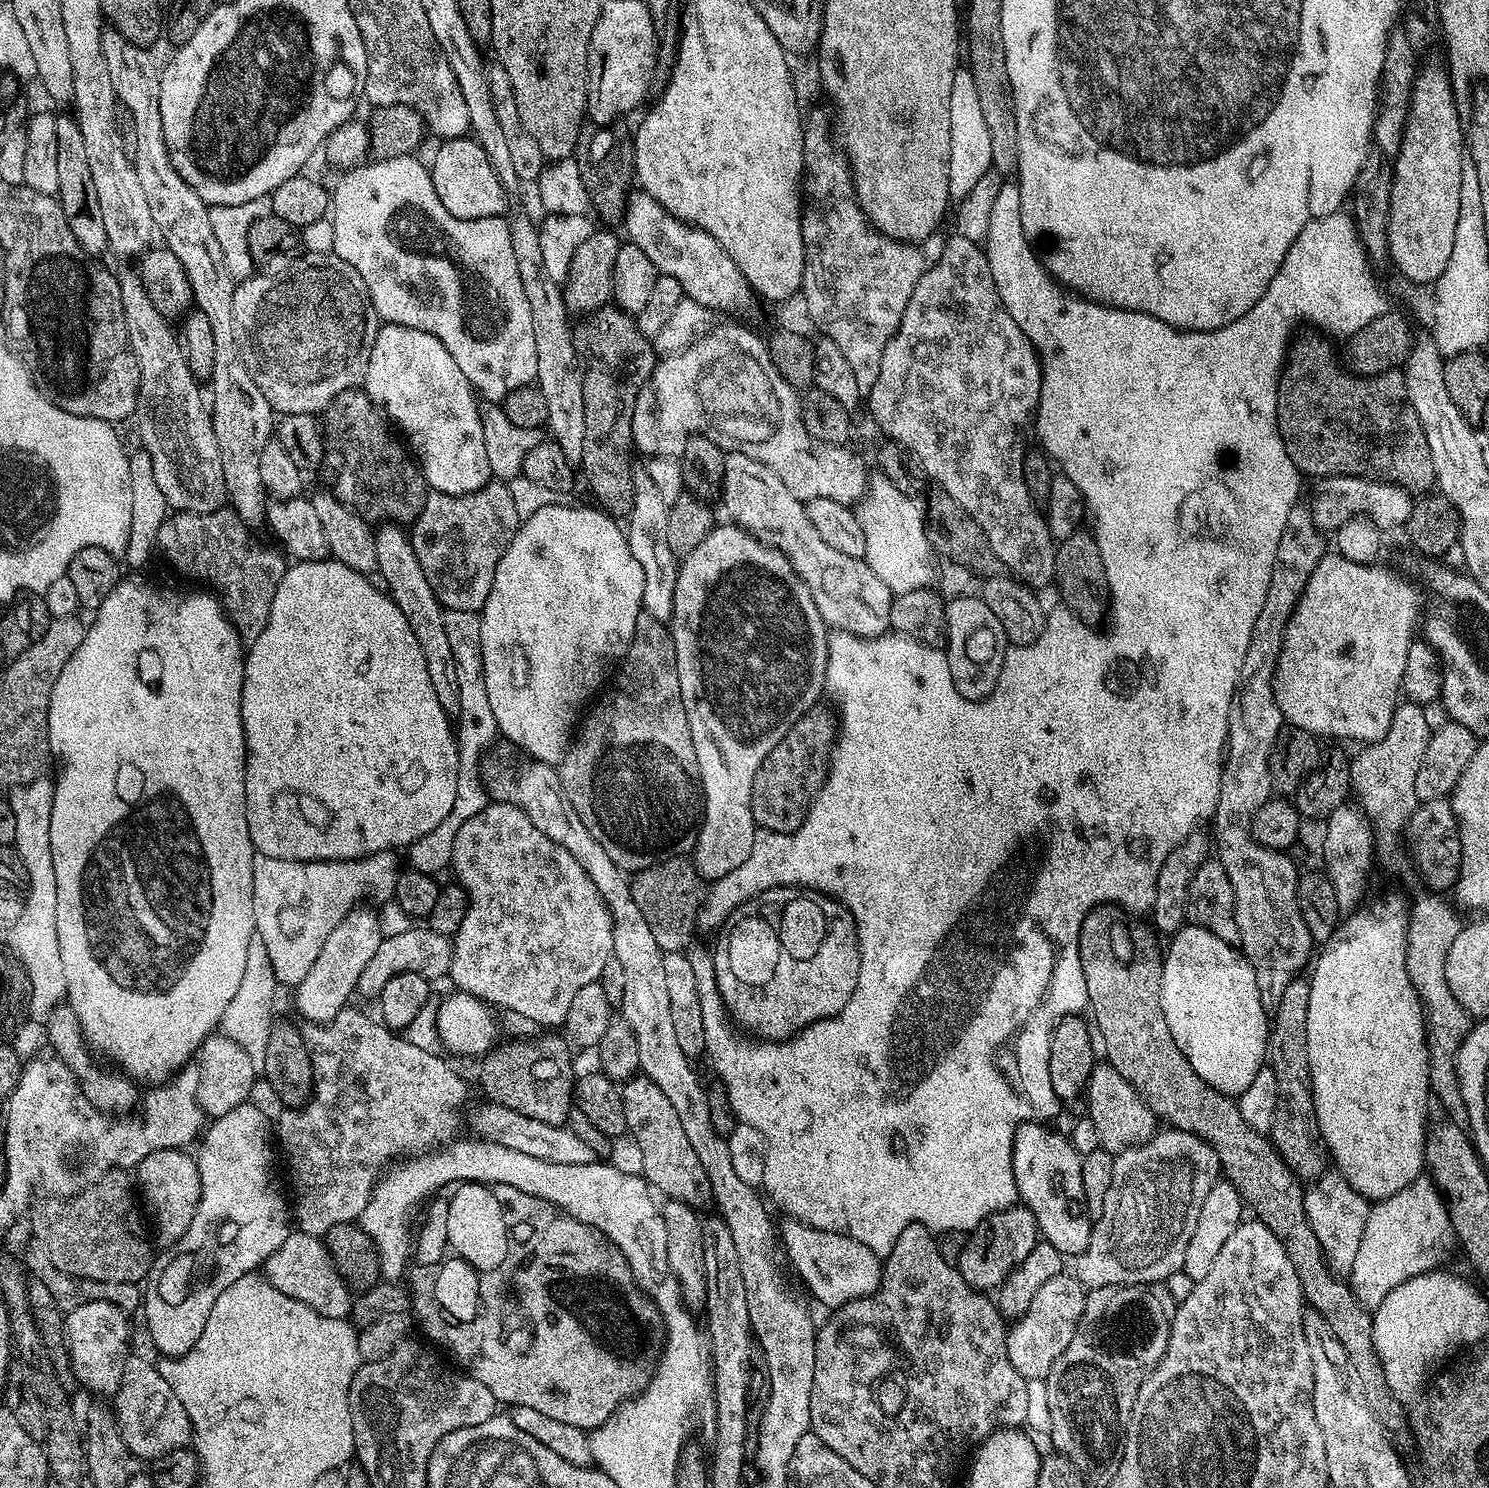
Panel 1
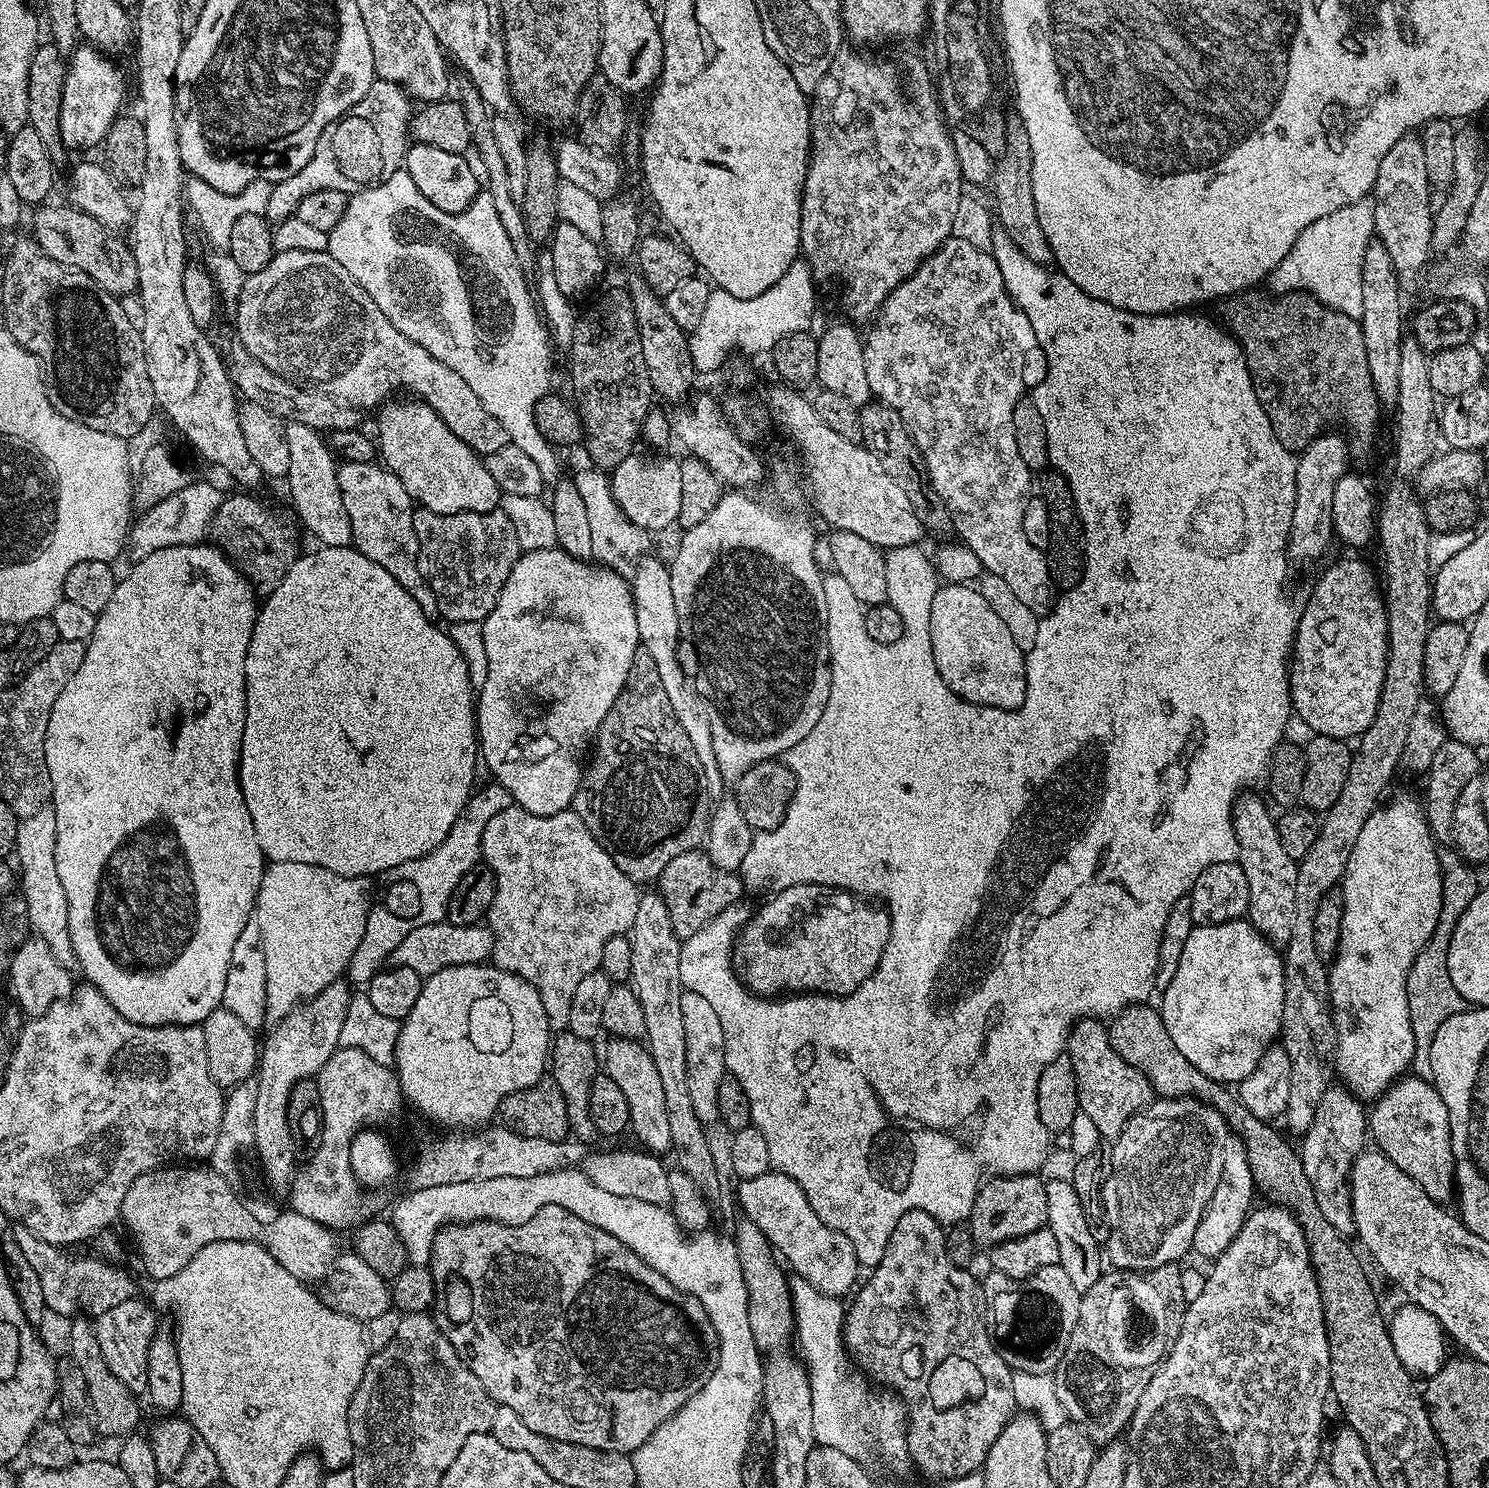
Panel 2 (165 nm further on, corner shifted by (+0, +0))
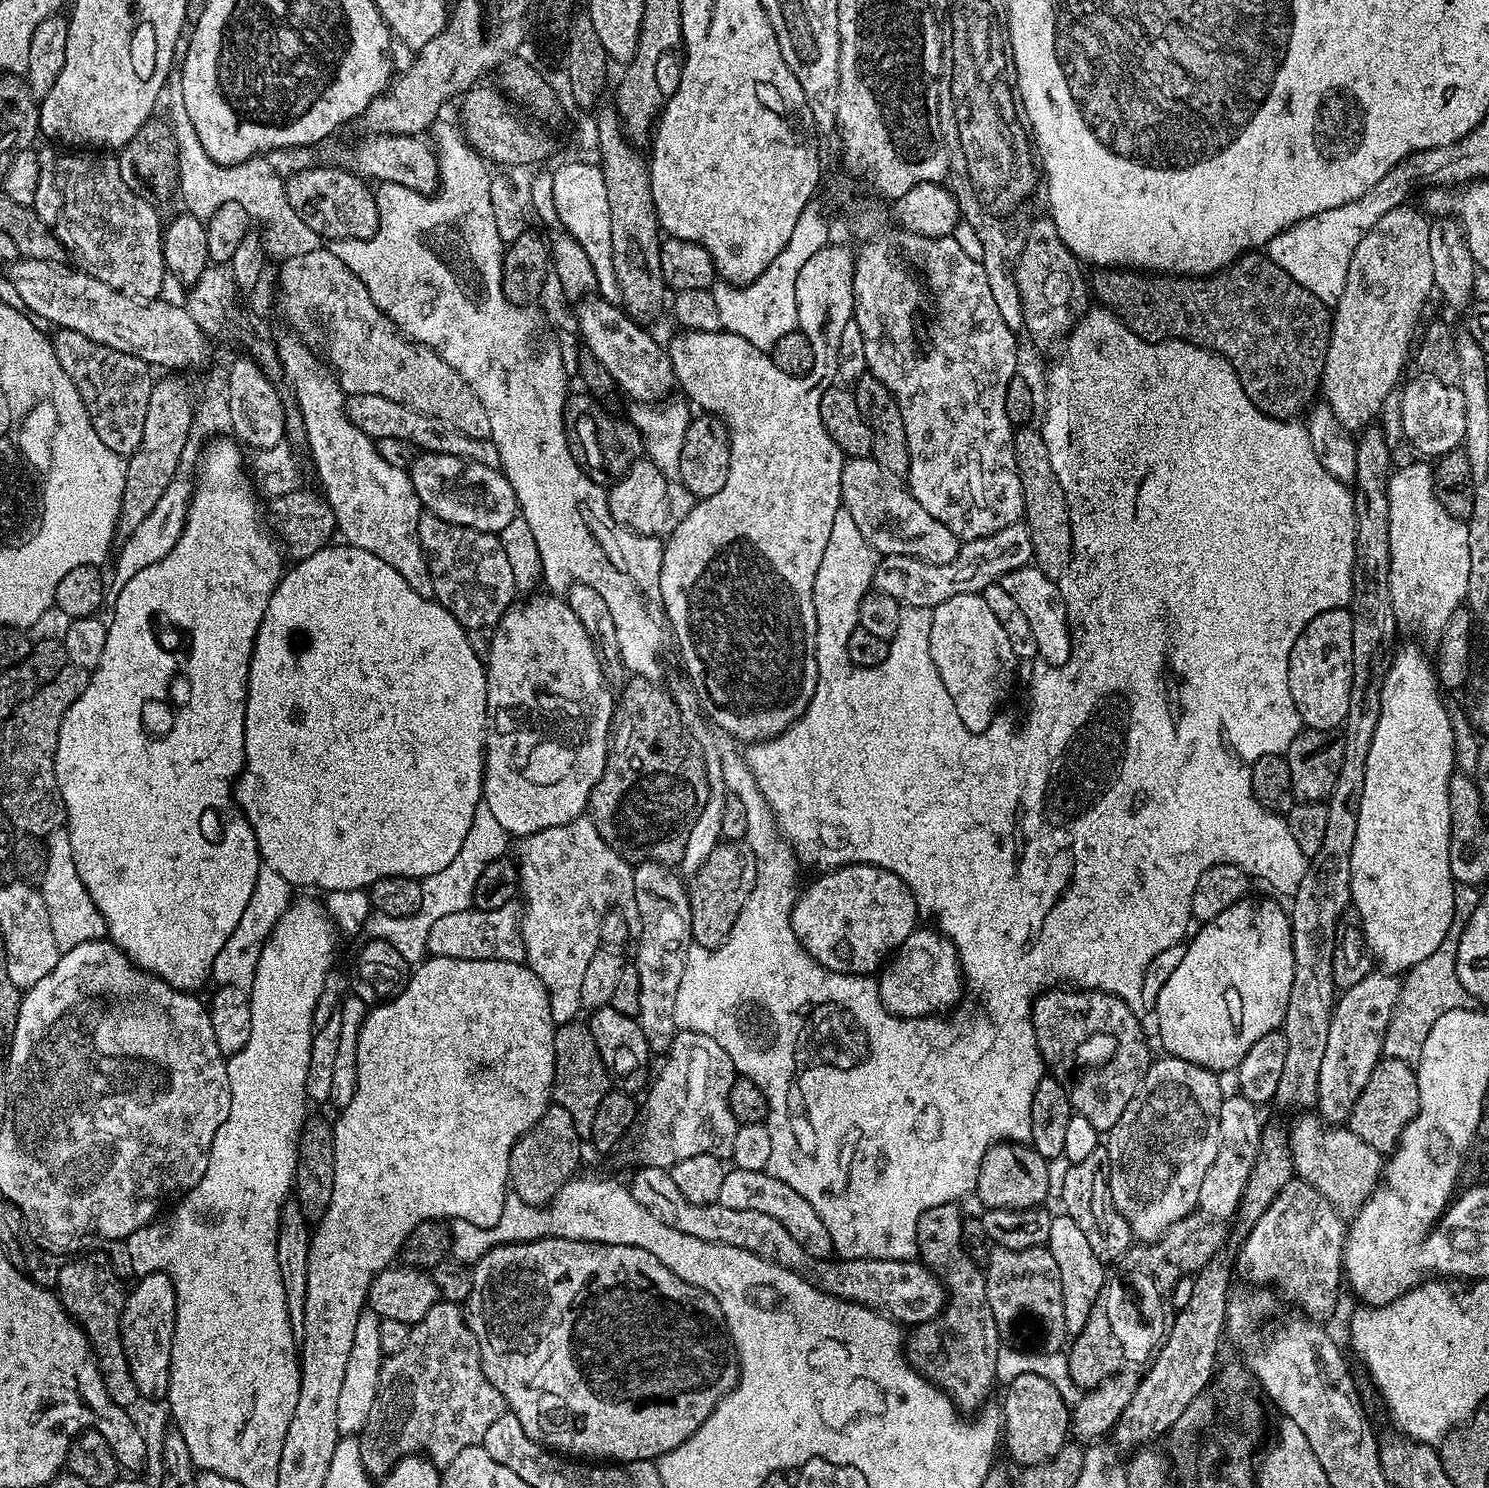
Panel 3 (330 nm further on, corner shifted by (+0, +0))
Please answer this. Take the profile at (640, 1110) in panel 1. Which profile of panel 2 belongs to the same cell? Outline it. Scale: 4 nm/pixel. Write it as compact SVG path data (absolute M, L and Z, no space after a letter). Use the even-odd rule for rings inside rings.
M625 1037L609 1039L609 1044L602 1048L603 1075L614 1078L614 1083L622 1090L626 1103L630 1106L630 1132L640 1139L639 1147L653 1154L672 1152L670 1138L670 1121L666 1115L666 1093L662 1090L662 1078L658 1078L658 1066L654 1066L654 1058L648 1053L647 1047L639 1040L627 1040Z

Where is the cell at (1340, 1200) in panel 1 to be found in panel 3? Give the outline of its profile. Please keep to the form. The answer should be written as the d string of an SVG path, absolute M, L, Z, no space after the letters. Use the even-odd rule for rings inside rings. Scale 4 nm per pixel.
M1373 970L1358 982L1358 986L1350 986L1339 993L1330 1018L1330 1035L1326 1037L1322 1070L1318 1074L1318 1102L1315 1107L1320 1119L1329 1125L1340 1126L1347 1121L1354 1110L1354 1102L1384 1056L1386 1026L1390 1026L1390 1014L1398 1002L1401 983L1399 975Z

